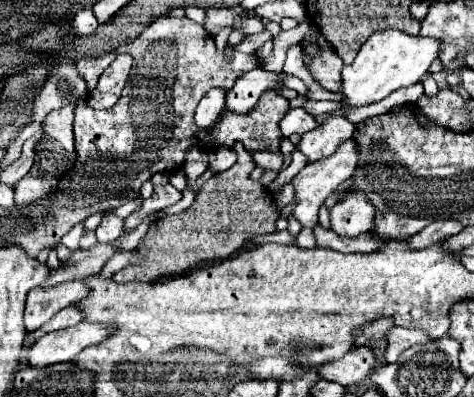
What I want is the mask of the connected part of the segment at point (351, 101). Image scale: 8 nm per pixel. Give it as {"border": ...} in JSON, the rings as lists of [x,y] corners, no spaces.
{"border":[[[397,29],[377,31],[359,51],[351,65],[341,71],[341,105],[343,107],[363,107],[385,99],[389,93],[419,83],[427,73],[429,65],[437,59],[439,43],[437,39],[425,39],[417,35],[407,35]]]}

